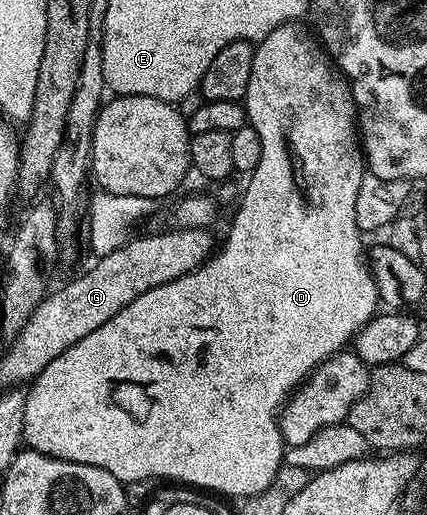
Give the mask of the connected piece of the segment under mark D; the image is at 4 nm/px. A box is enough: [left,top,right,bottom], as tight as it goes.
[22,21,379,497]

